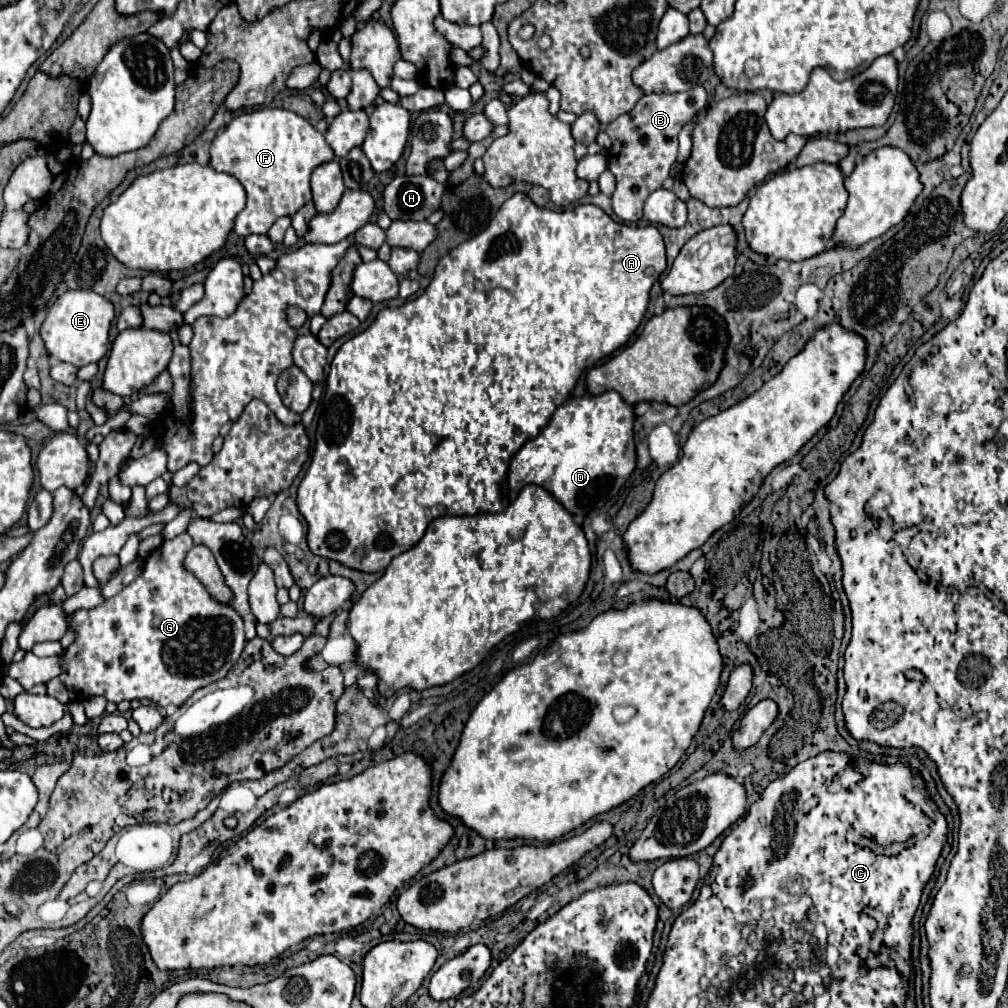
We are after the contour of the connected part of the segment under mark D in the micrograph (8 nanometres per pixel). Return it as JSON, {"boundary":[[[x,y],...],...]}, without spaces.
{"boundary":[[[613,390],[598,396],[570,398],[555,410],[551,422],[539,432],[539,436],[523,444],[523,448],[513,456],[507,472],[509,500],[513,500],[519,494],[519,488],[535,484],[545,488],[573,516],[585,516],[589,512],[599,510],[609,498],[613,498],[619,492],[619,488],[635,468],[633,420],[633,406],[625,404],[623,398]]]}

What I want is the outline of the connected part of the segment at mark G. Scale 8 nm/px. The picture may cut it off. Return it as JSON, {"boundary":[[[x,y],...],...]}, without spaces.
{"boundary":[[[187,532],[165,540],[145,558],[141,574],[119,594],[97,608],[75,610],[71,614],[69,626],[77,638],[61,654],[61,674],[47,682],[49,696],[57,698],[61,704],[103,696],[115,704],[137,698],[151,700],[163,708],[169,704],[181,706],[197,688],[221,680],[233,668],[247,642],[243,634],[243,618],[231,606],[219,604],[207,592],[205,584],[183,566],[191,546],[193,540]]]}

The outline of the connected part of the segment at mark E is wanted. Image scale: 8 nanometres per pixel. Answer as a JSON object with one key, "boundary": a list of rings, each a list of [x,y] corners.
{"boundary":[[[67,290],[53,302],[41,326],[41,338],[49,356],[61,362],[69,362],[77,368],[91,362],[99,362],[107,354],[109,326],[113,316],[113,304],[105,300],[101,294],[89,290]]]}

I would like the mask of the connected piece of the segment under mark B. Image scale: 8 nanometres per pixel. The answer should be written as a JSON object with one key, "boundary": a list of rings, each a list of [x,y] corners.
{"boundary":[[[695,86],[687,92],[675,94],[645,94],[631,112],[621,114],[605,128],[605,132],[613,140],[613,146],[607,156],[609,170],[617,178],[617,188],[611,196],[613,212],[623,222],[637,222],[643,218],[643,204],[649,192],[663,186],[663,182],[669,178],[671,166],[677,160],[677,134],[707,104],[709,96],[703,86]]]}

